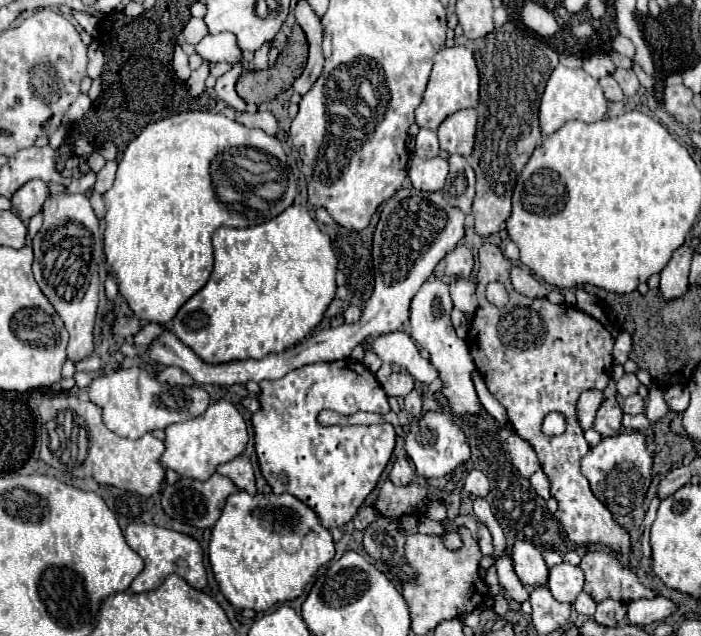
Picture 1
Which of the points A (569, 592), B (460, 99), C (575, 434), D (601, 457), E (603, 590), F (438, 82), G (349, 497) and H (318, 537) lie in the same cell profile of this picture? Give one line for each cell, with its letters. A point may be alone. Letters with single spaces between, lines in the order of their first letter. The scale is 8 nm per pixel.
A
B F
C
D
E
G
H

